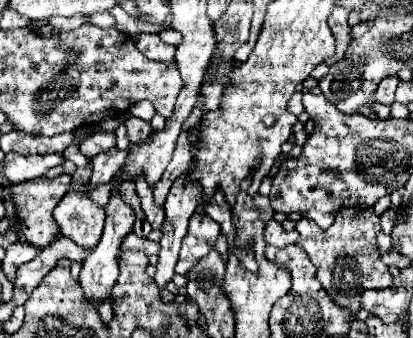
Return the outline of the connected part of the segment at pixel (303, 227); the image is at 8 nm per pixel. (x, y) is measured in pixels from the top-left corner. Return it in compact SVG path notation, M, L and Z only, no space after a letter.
M346 206L336 212L336 220L330 228L320 228L308 218L302 218L296 222L296 230L300 232L300 238L296 240L296 246L300 246L316 266L316 278L322 282L328 296L344 308L350 308L354 314L360 310L362 292L368 288L388 288L392 286L392 276L388 272L388 266L382 262L378 246L376 246L376 234L380 232L380 218L376 216L374 208L356 208Z

